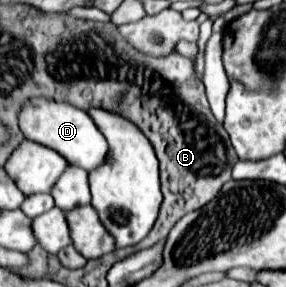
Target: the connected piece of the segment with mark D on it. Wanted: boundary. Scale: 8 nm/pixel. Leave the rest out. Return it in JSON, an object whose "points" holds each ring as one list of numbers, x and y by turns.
{"points":[[43,96,25,100,17,112,17,120,27,140,53,148,69,164,79,164,81,168,91,170,91,168,97,168,101,160,107,158,107,150,109,150,107,142,103,134,99,132,99,128,95,126,95,122,91,120,91,116,67,102,57,102,57,100,43,98]]}

